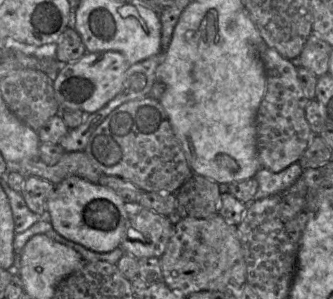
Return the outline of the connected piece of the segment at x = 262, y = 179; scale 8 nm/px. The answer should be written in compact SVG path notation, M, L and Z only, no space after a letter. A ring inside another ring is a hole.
M293 163L278 173L271 172L266 168L260 168L254 176L258 183L258 189L253 201L283 194L297 181L302 172L303 169L298 163Z

